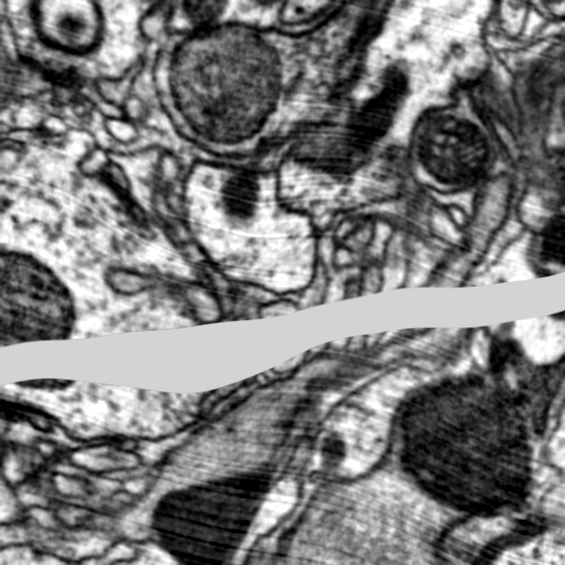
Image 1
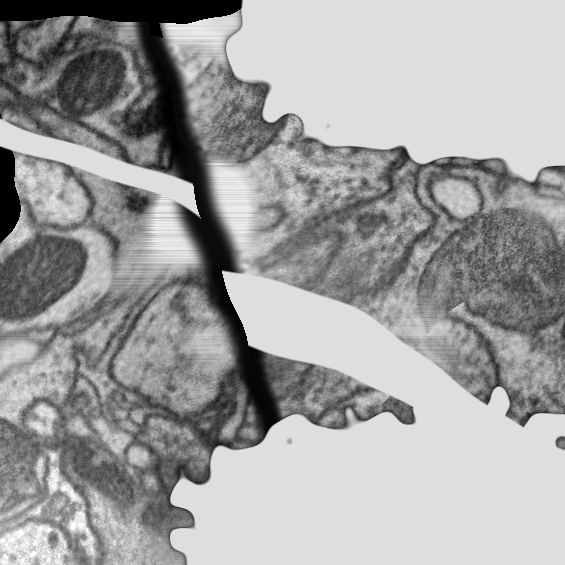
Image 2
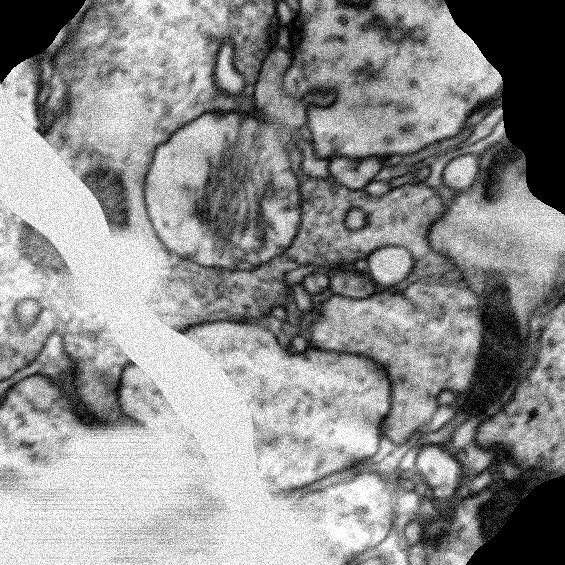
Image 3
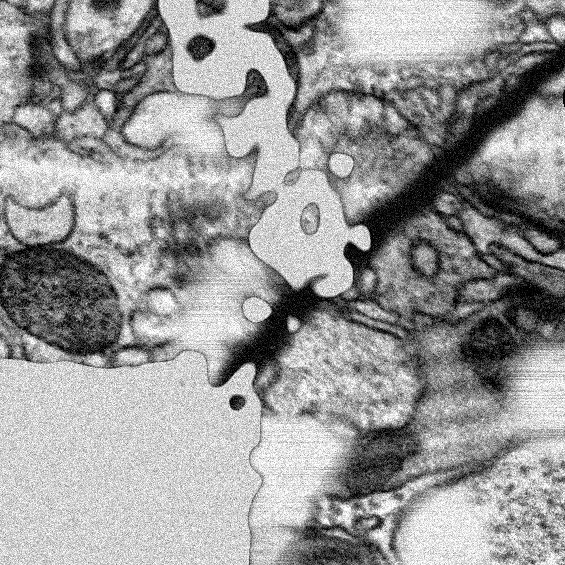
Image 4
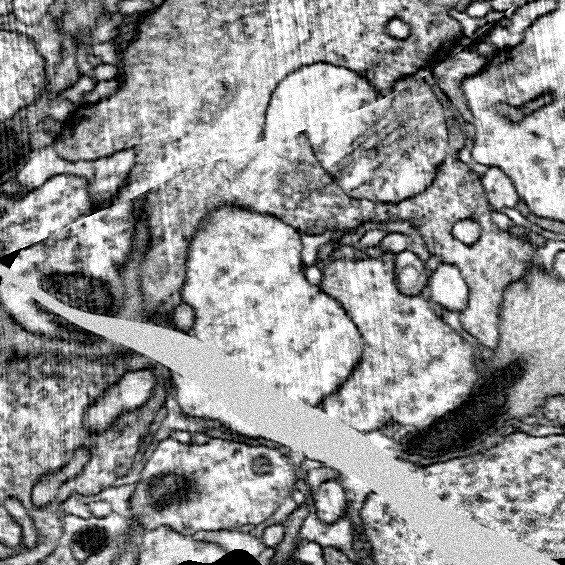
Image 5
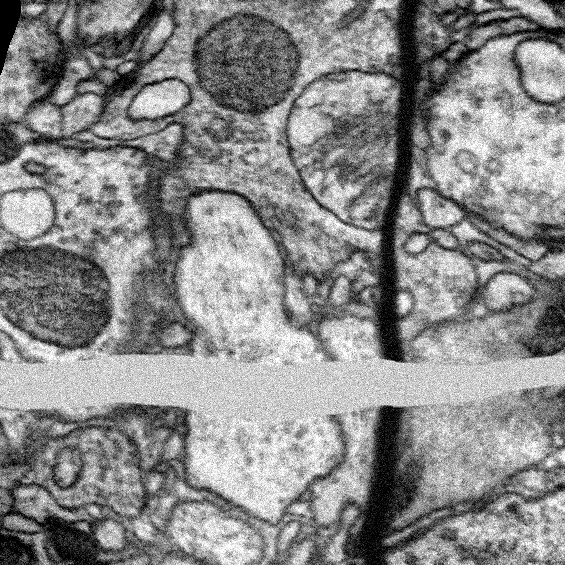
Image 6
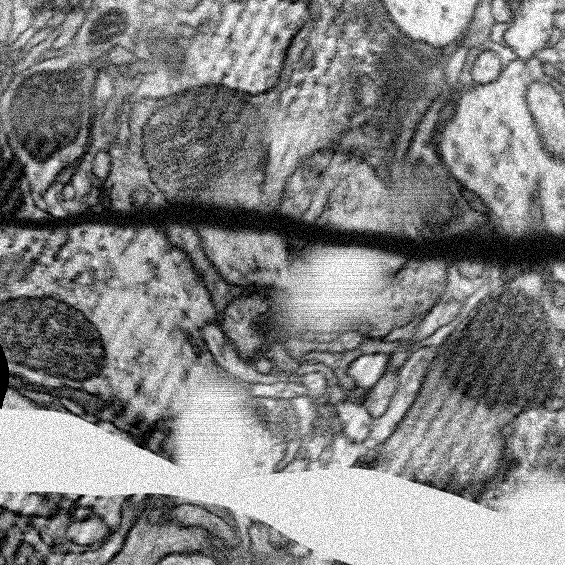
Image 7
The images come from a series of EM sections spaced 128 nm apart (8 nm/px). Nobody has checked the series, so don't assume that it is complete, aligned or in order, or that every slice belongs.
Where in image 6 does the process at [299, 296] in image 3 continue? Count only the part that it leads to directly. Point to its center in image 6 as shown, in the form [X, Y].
[342, 293]

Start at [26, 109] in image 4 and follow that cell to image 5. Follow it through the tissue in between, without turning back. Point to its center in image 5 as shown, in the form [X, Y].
[40, 139]

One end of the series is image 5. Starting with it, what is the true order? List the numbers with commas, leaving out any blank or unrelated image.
5, 3, 6, 4, 2, 7, 1

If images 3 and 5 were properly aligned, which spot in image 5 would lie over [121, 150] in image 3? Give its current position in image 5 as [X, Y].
[272, 39]

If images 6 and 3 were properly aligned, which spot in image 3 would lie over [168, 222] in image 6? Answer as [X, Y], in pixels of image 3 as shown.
[120, 415]

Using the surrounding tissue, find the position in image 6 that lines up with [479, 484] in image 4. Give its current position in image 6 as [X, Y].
[460, 537]

